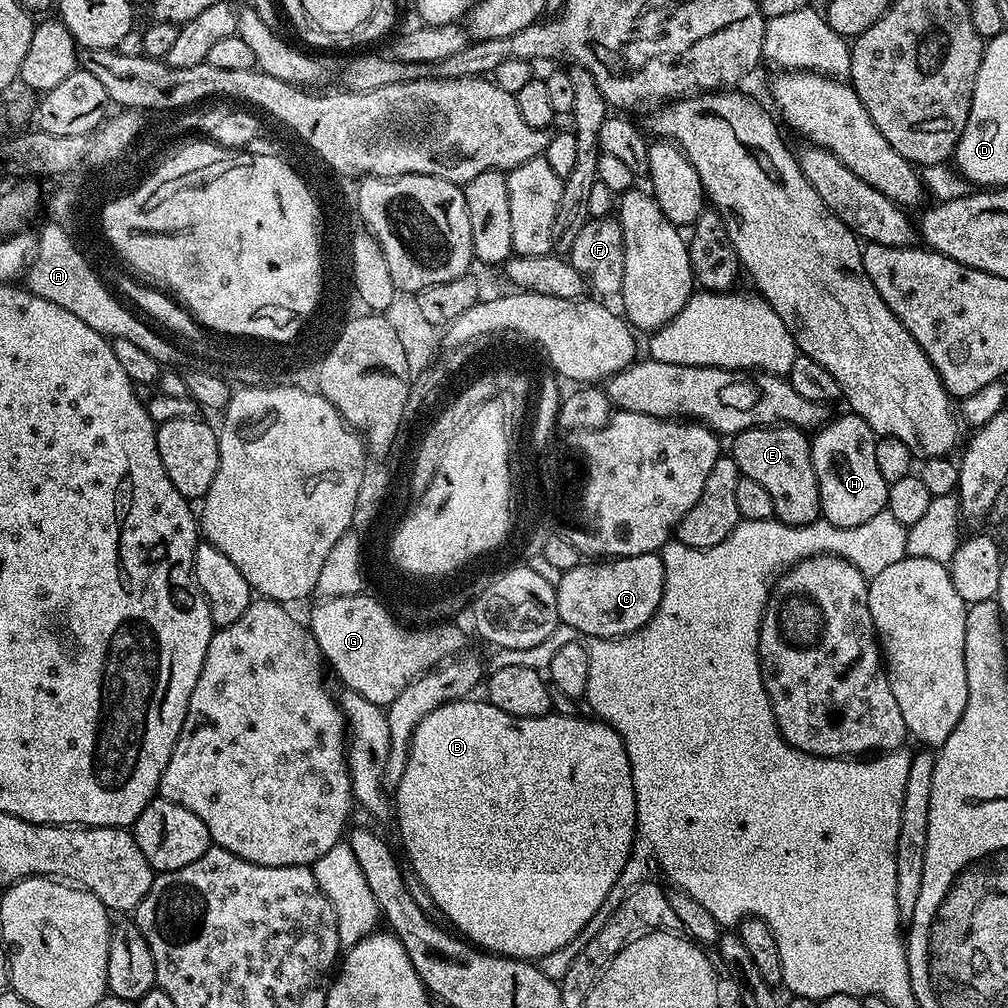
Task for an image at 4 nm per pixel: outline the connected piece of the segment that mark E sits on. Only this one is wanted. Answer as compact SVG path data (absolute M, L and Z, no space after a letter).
M791 424L779 426L765 426L762 428L747 428L744 432L735 433L730 449L732 461L738 466L741 476L754 478L758 486L766 489L770 494L770 502L774 502L775 519L784 524L809 524L821 515L820 491L818 490L818 478L814 474L814 462L812 461L812 445L807 431L793 428Z

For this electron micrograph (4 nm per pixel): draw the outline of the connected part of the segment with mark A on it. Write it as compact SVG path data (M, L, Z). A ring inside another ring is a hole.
M48 222L45 228L39 229L36 238L36 254L26 269L27 291L33 292L38 298L46 298L46 302L54 302L62 306L62 310L70 310L105 338L134 342L138 350L150 354L150 358L160 366L172 366L179 358L180 352L172 344L167 344L148 324L143 324L139 315L132 316L133 309L125 306L114 295L112 288L102 279L95 267L87 264L85 259L77 256L75 242L71 234L60 224ZM140 320L142 321L140 321Z

